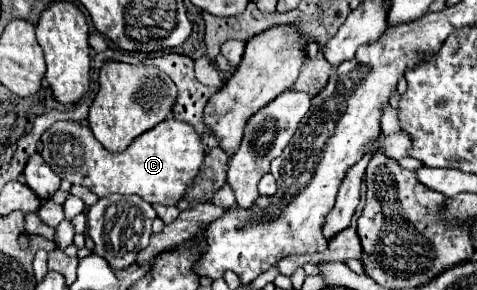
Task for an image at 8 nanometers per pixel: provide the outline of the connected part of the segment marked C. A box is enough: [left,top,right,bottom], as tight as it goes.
[42,118,204,206]

